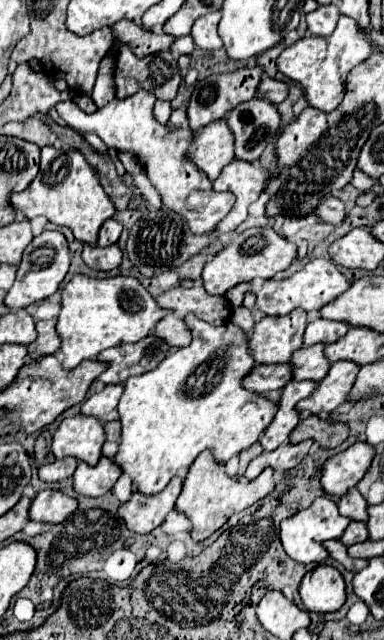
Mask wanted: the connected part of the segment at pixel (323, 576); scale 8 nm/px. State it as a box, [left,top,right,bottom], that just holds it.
[299,564,345,612]

